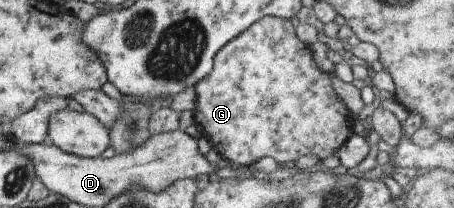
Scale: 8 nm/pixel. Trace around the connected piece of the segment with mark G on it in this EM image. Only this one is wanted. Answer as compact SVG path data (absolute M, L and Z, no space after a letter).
M263 16L259 20L255 20L249 28L245 28L244 32L237 34L235 38L229 40L222 48L219 48L212 59L212 68L209 74L205 78L201 78L194 88L195 94L195 108L193 108L193 124L197 128L200 136L205 138L211 144L211 148L215 150L222 158L222 162L228 164L229 162L239 164L241 166L248 166L259 159L267 157L272 158L277 162L277 166L281 163L295 162L298 158L305 155L312 155L317 159L317 166L320 165L321 160L331 156L333 152L336 152L347 138L353 134L353 119L347 112L347 108L341 104L341 100L336 96L336 93L331 87L331 80L329 76L319 70L313 62L313 54L309 45L303 44L299 38L297 38L293 26L291 26L289 20L273 16Z

